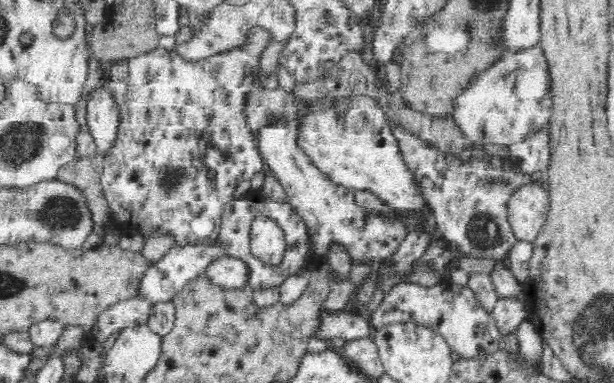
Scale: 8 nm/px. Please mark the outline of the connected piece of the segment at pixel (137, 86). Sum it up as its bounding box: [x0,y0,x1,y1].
[101,26,274,246]

